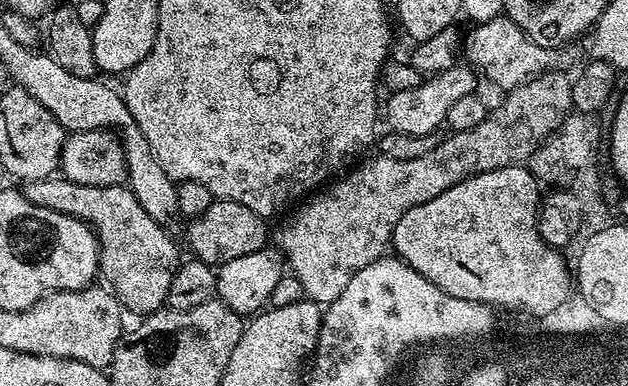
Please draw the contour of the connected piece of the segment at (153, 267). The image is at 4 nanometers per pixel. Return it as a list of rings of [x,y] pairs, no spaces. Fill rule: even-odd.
[[[52,177],[24,182],[21,190],[33,205],[60,211],[62,215],[71,215],[90,225],[99,238],[99,271],[108,279],[110,290],[128,312],[150,313],[166,304],[169,285],[173,285],[181,256],[174,241],[167,236],[170,234],[141,209],[130,187],[77,185],[77,181]]]

